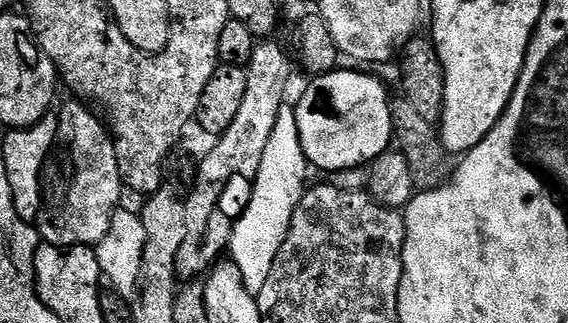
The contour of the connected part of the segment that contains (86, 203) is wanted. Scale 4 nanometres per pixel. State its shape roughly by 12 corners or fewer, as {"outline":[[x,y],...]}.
{"outline":[[66,103],[74,180],[37,220],[43,244],[90,249],[110,231],[124,184],[114,136]]}

